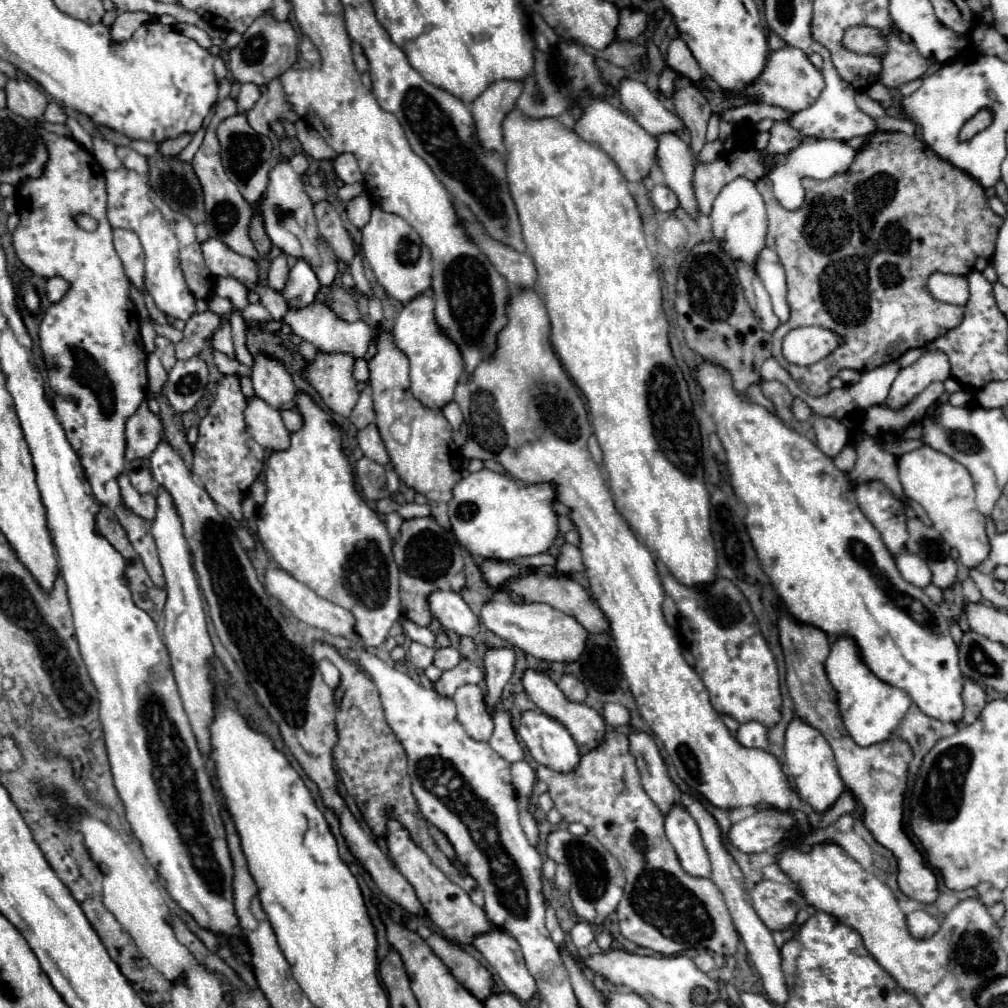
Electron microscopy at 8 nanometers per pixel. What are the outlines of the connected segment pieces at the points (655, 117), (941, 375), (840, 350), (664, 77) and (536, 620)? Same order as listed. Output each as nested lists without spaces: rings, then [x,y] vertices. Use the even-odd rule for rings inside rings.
[[[624,77],[620,81],[616,93],[620,97],[622,107],[650,135],[656,137],[666,131],[680,131],[682,129],[682,121],[674,113],[670,113],[644,83]]]
[[[928,351],[910,367],[900,369],[884,405],[890,409],[902,409],[910,405],[912,399],[920,395],[932,381],[946,381],[948,377],[950,363],[946,355],[940,351]]]
[[[876,131],[866,147],[856,153],[848,171],[828,181],[806,181],[806,201],[796,211],[780,207],[772,193],[770,179],[758,179],[756,189],[764,197],[768,209],[766,245],[778,253],[784,265],[792,313],[790,319],[774,331],[772,355],[800,383],[800,389],[814,397],[826,395],[830,391],[828,381],[844,367],[872,371],[884,363],[898,361],[908,349],[924,347],[928,341],[960,325],[964,309],[960,305],[934,301],[926,281],[936,271],[954,275],[970,273],[978,257],[990,259],[1002,225],[1002,217],[990,209],[984,187],[980,187],[976,179],[952,167],[948,161],[942,161],[932,149],[926,151],[926,145],[918,137],[908,137],[904,133]],[[806,325],[830,329],[844,341],[822,361],[800,367],[782,357],[782,339],[788,331]]]
[[[666,67],[666,69],[660,73],[660,81],[658,81],[660,91],[662,91],[664,95],[670,95],[670,93],[672,93],[672,89],[674,89],[676,79],[680,79],[680,73],[676,73],[674,69]]]
[[[512,595],[490,599],[482,605],[480,621],[498,637],[508,641],[512,647],[522,649],[528,655],[534,655],[542,661],[576,661],[584,647],[588,631],[570,615],[546,605],[546,603],[530,603],[516,599]]]

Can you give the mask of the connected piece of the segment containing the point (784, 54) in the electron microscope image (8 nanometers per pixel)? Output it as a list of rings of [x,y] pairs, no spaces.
[[[786,45],[786,47],[782,47],[778,51],[772,51],[768,55],[766,67],[764,67],[764,71],[760,73],[760,77],[754,83],[750,83],[740,93],[724,91],[724,99],[730,99],[730,97],[750,97],[750,99],[756,99],[760,103],[776,105],[776,107],[782,107],[782,109],[786,109],[790,113],[796,113],[796,111],[802,111],[802,109],[810,107],[818,99],[822,89],[824,89],[822,73],[808,61],[808,57],[800,49]]]

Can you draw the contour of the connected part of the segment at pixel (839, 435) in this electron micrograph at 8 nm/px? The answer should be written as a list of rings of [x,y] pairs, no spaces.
[[[816,417],[814,431],[816,431],[816,445],[820,447],[820,451],[824,451],[824,455],[832,459],[848,445],[848,431],[836,419]]]

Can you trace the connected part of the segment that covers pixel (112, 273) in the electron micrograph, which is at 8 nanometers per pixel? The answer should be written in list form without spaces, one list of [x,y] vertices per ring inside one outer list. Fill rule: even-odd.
[[[30,121],[30,125],[42,137],[48,149],[48,161],[40,177],[26,177],[16,189],[16,207],[20,225],[14,231],[14,249],[22,265],[28,267],[32,273],[46,279],[62,277],[70,283],[70,289],[64,295],[64,299],[50,305],[44,311],[38,333],[48,373],[48,385],[56,393],[54,411],[66,431],[70,445],[82,457],[80,461],[86,471],[86,479],[92,487],[94,497],[116,513],[130,543],[144,561],[150,579],[154,581],[156,587],[164,587],[162,567],[150,533],[150,521],[144,521],[138,515],[130,515],[130,511],[122,503],[118,485],[118,477],[124,473],[124,451],[126,451],[124,425],[138,411],[140,403],[146,399],[148,377],[146,377],[146,351],[142,347],[142,337],[138,331],[138,313],[130,299],[130,281],[112,245],[112,225],[106,219],[106,181],[102,177],[104,171],[94,159],[94,155],[86,151],[80,143],[76,143],[72,137],[50,133],[44,127],[40,127],[38,121]],[[76,213],[92,215],[98,221],[98,229],[96,231],[80,229],[72,219]]]

